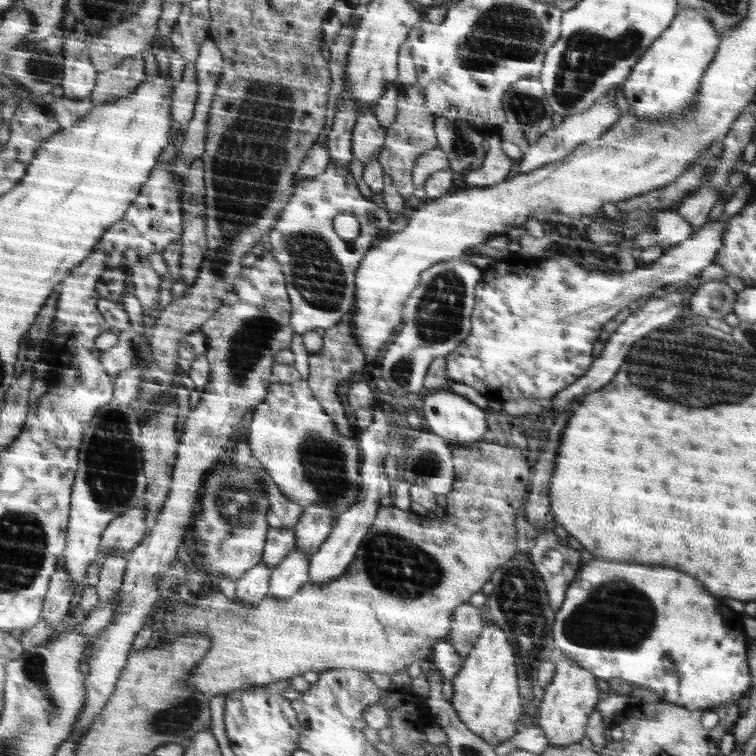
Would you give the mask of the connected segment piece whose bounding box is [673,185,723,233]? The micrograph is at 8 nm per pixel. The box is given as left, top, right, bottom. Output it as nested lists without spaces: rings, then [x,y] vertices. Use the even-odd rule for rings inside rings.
[[[708,185],[702,186],[694,195],[690,195],[687,199],[684,199],[678,207],[673,209],[684,220],[688,220],[694,233],[701,229],[707,223],[708,215],[718,199],[722,199],[723,195],[720,194],[720,190],[711,189]]]

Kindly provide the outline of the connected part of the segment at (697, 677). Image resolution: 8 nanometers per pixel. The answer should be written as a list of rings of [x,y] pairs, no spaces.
[[[592,560],[579,570],[567,588],[564,602],[555,612],[552,638],[563,656],[575,659],[584,670],[597,678],[622,678],[638,686],[648,686],[664,700],[688,710],[714,710],[740,700],[753,688],[748,672],[744,624],[736,614],[708,594],[692,576],[660,566],[642,566],[626,562]]]

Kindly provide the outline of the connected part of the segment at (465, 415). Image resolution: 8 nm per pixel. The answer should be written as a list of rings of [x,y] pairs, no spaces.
[[[455,393],[425,396],[421,411],[424,429],[452,442],[474,442],[488,432],[486,412]]]

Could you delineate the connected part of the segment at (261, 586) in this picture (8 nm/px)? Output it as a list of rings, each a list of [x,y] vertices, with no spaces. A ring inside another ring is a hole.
[[[261,560],[238,579],[235,598],[239,598],[239,601],[247,606],[258,606],[268,593],[271,575],[272,568]]]

